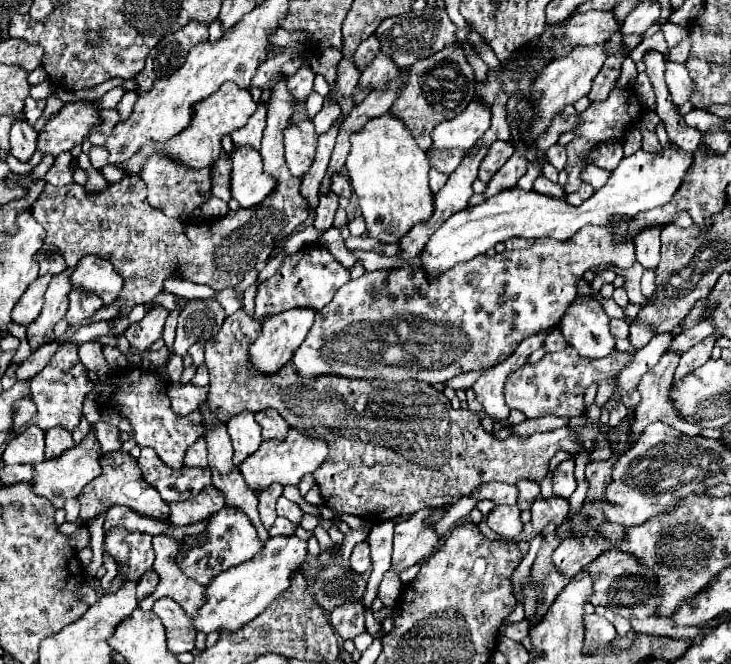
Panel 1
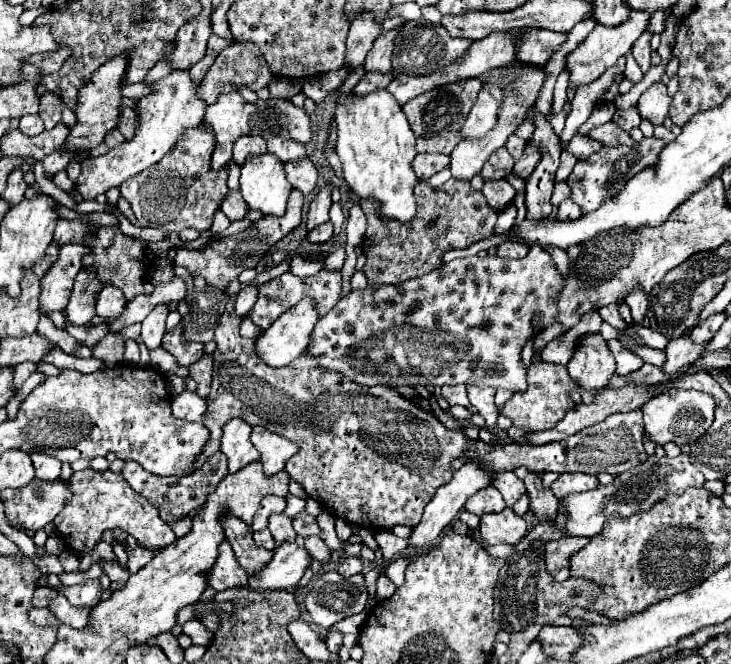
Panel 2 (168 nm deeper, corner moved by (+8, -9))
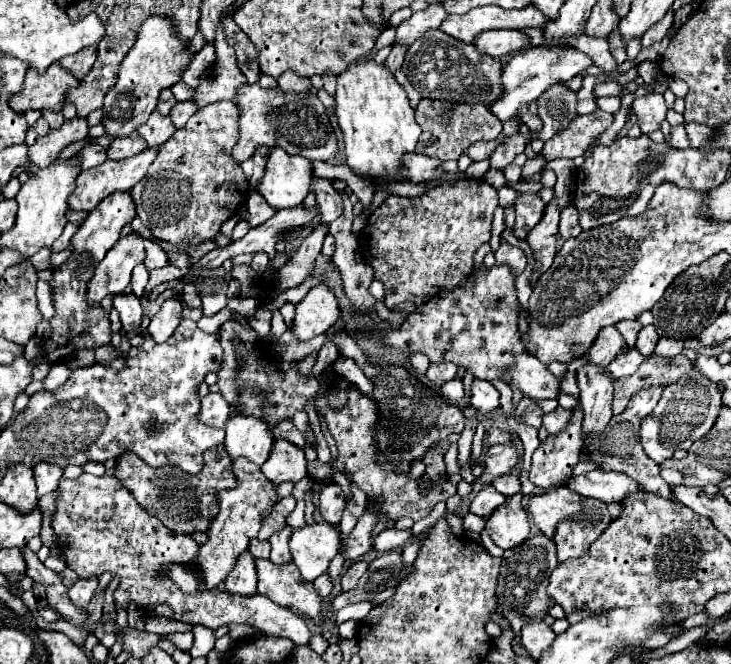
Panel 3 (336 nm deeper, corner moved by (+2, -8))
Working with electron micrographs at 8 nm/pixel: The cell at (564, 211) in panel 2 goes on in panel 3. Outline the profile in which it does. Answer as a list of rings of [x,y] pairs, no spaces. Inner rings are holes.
[[[569,204],[563,212],[561,212],[561,222],[559,222],[559,234],[563,240],[579,236],[581,234],[581,226],[579,226],[579,212],[573,204]]]

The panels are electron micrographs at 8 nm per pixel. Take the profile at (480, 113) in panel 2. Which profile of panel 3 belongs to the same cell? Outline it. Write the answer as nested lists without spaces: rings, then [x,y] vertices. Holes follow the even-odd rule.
[[[527,48],[519,54],[515,54],[501,72],[501,88],[503,94],[501,98],[497,98],[491,104],[491,112],[501,120],[509,120],[517,114],[517,110],[523,104],[529,104],[531,100],[535,100],[537,96],[541,96],[541,92],[545,92],[547,88],[551,88],[557,82],[569,82],[573,76],[577,76],[579,72],[583,72],[587,66],[591,66],[591,58],[585,56],[583,52],[575,50],[575,48],[567,48],[567,50],[547,50],[547,48]]]

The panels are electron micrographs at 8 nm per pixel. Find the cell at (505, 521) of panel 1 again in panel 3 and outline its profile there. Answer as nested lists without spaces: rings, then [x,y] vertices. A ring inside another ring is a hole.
[[[521,492],[507,498],[505,504],[501,504],[485,524],[485,530],[491,536],[491,540],[503,550],[521,544],[531,532],[531,520],[521,500]]]

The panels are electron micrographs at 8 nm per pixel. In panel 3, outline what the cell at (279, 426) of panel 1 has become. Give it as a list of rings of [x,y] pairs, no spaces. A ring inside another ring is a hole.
[[[275,438],[275,444],[271,448],[271,456],[267,462],[261,466],[261,472],[271,480],[271,482],[299,482],[301,478],[307,476],[307,458],[303,448],[297,444],[291,444],[289,440],[279,440]]]

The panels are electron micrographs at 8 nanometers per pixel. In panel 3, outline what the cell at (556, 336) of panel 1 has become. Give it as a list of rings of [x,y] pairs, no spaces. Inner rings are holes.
[[[607,326],[607,328],[603,328],[603,332],[599,332],[595,344],[591,344],[591,348],[587,348],[589,352],[583,360],[599,364],[599,366],[607,366],[621,352],[621,348],[625,348],[623,336],[617,332],[615,326]]]

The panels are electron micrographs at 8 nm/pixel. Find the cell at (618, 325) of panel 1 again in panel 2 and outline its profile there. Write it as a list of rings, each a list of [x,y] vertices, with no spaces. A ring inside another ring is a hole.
[[[607,341],[607,345],[609,345],[609,349],[617,361],[617,371],[615,371],[617,375],[629,375],[629,373],[643,367],[643,361],[635,353],[631,353],[623,343]]]

